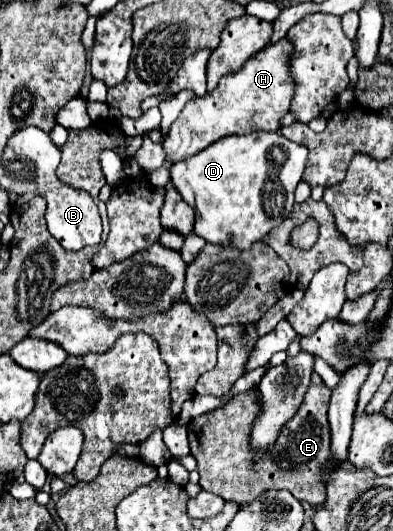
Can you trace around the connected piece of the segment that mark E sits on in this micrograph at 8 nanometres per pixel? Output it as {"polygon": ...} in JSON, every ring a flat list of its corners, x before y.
{"polygon":[[315,372,297,414,283,426,267,452,251,450,251,428,261,410,261,398,255,390,237,394,225,406,193,418,187,424,187,434,191,456,197,460,201,488,239,506,249,504,265,490,289,490,299,502,309,502,313,506,323,504,327,494,325,478,319,470,331,462,331,434,327,422,329,400,331,390]]}

